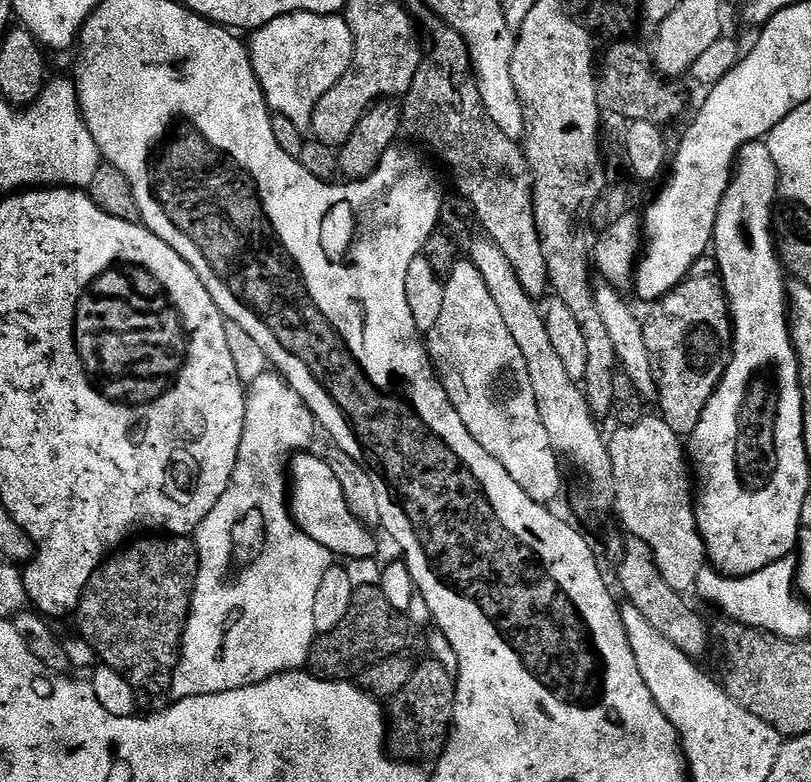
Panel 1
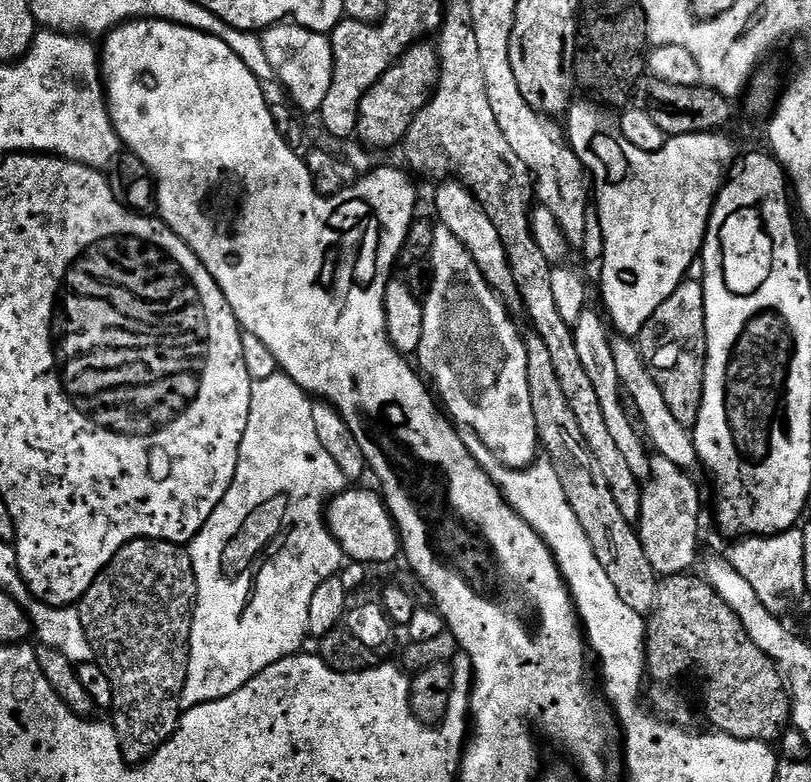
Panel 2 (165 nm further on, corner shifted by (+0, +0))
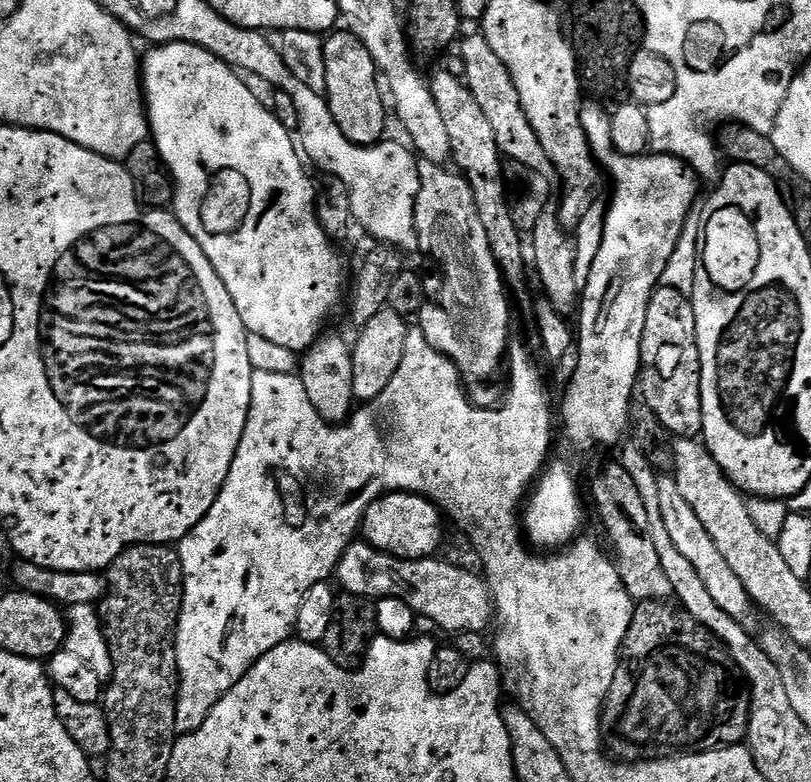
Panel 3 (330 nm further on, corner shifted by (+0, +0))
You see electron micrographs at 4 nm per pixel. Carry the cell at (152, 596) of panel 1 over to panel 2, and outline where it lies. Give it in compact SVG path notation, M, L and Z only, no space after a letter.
M131 540L94 578L78 605L100 669L112 683L111 723L123 741L124 759L143 762L176 732L182 715L182 690L188 673L196 575L187 547L165 540Z

